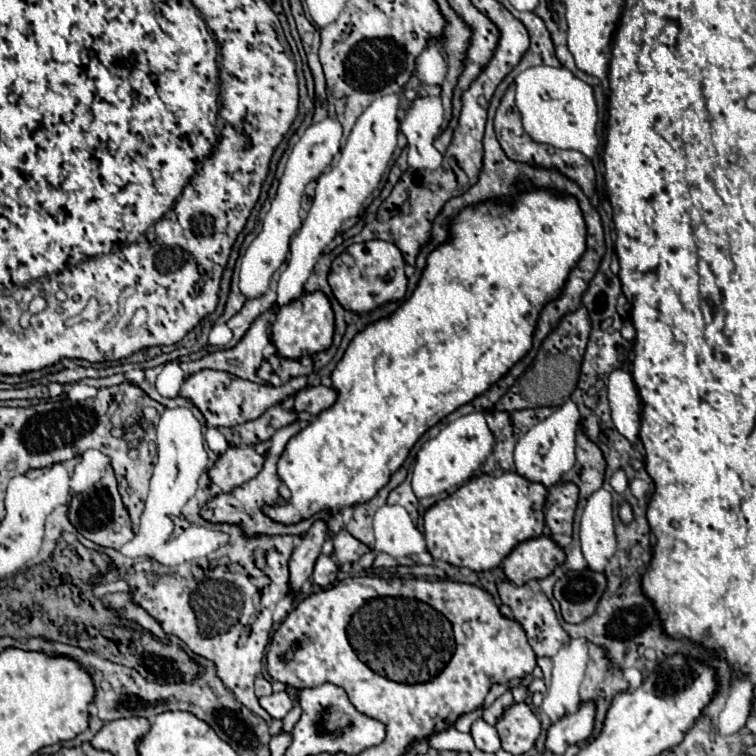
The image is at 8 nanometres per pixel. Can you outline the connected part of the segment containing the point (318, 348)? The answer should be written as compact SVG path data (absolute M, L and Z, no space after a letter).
M322 292L304 294L300 300L294 300L288 306L282 306L272 324L272 344L276 346L276 354L288 360L300 360L302 356L314 356L324 352L332 344L334 334L334 312L330 308L328 298Z

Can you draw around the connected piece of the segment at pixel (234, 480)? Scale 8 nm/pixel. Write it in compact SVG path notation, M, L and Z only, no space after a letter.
M230 446L208 470L208 476L222 492L232 492L254 478L262 470L262 464L264 456L256 454L252 446Z

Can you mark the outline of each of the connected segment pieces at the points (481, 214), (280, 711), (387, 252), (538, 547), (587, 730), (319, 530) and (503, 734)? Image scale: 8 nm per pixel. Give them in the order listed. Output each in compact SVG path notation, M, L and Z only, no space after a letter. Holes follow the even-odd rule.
M524 192L524 196L520 196L520 200L516 200L516 204L512 204L512 208L500 208L500 204L492 204L492 202L484 202L476 208L464 208L464 212L460 212L460 216L456 216L456 220L452 220L452 240L448 244L442 244L428 256L426 270L424 270L422 280L418 282L414 294L390 318L370 324L366 330L356 334L356 338L350 342L344 358L338 362L338 366L334 368L334 372L330 376L332 388L338 394L334 406L320 412L302 432L298 432L288 442L288 446L284 448L284 452L278 460L278 476L288 486L292 496L288 500L282 500L280 504L262 506L264 516L268 516L270 520L280 522L284 526L290 526L290 524L298 524L306 518L312 518L314 514L318 514L322 510L328 510L330 514L338 514L346 506L358 506L358 504L372 500L378 494L378 490L388 484L390 476L404 464L410 450L414 448L414 444L422 438L422 434L426 430L430 430L442 418L452 414L456 408L472 402L476 396L480 396L490 386L494 386L530 350L532 332L534 332L540 310L544 308L546 302L556 298L556 292L562 290L564 280L568 278L568 272L572 270L572 264L576 264L576 260L580 260L580 256L584 252L584 244L586 244L584 218L582 218L580 206L576 204L576 200L572 200L572 196L564 196L564 200L560 200L560 196L552 196L552 192Z
M278 692L272 696L264 696L260 698L260 706L274 718L274 720L282 720L294 706L292 698L286 692Z
M370 240L362 244L352 244L344 254L336 256L332 262L332 270L328 274L328 284L332 288L334 298L342 304L342 308L352 310L356 314L368 314L382 304L398 302L406 296L406 274L404 274L404 258L402 252L384 240ZM346 254L350 262L346 264Z
M540 536L518 544L502 562L502 570L508 582L524 586L530 578L540 580L550 576L558 566L558 560L564 562L562 548L556 546L550 538Z
M580 704L572 716L564 716L548 728L546 752L564 754L570 744L582 744L592 734L594 708L592 704Z
M316 520L312 524L312 528L302 536L298 546L294 548L290 564L288 564L288 568L290 568L290 582L288 582L288 586L290 586L292 594L298 594L302 590L304 582L310 580L314 562L320 556L320 548L326 542L326 536L328 536L326 524L322 520Z
M514 704L498 720L496 730L506 752L526 754L540 736L540 720L532 714L528 704Z

